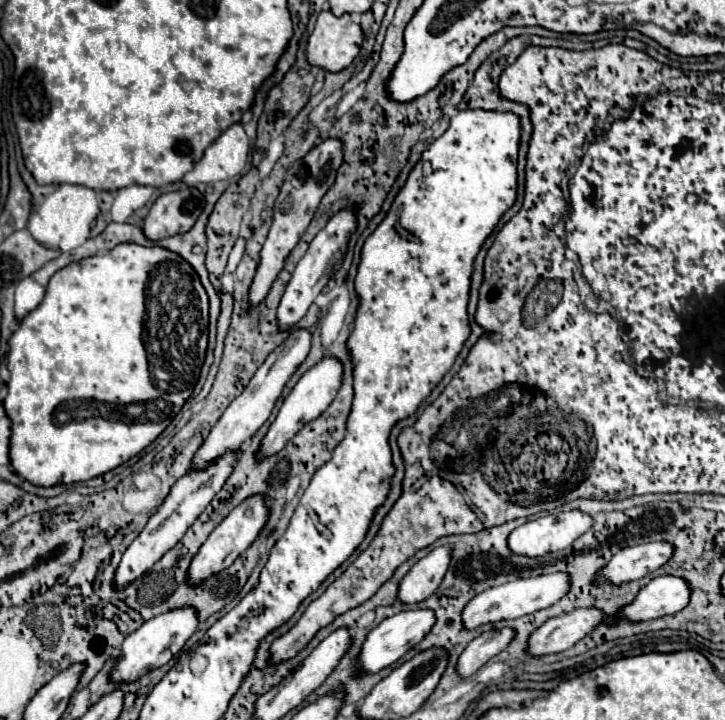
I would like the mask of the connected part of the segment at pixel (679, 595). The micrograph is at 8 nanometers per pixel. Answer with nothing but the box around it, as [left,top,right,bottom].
[623,575,691,621]

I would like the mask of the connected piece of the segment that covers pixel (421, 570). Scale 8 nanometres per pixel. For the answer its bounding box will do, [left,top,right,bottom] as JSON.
[399,547,451,603]

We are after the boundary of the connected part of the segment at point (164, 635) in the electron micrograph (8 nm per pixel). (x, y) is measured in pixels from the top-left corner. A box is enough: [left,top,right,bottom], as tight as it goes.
[111,607,199,681]

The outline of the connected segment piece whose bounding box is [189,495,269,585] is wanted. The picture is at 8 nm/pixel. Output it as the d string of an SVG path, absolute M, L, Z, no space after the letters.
M251 495L247 497L243 503L239 503L209 535L209 539L201 545L199 553L193 557L191 569L189 569L189 583L197 585L201 583L201 579L207 579L209 575L229 567L261 533L261 529L265 527L269 519L269 505L267 499L263 495Z

